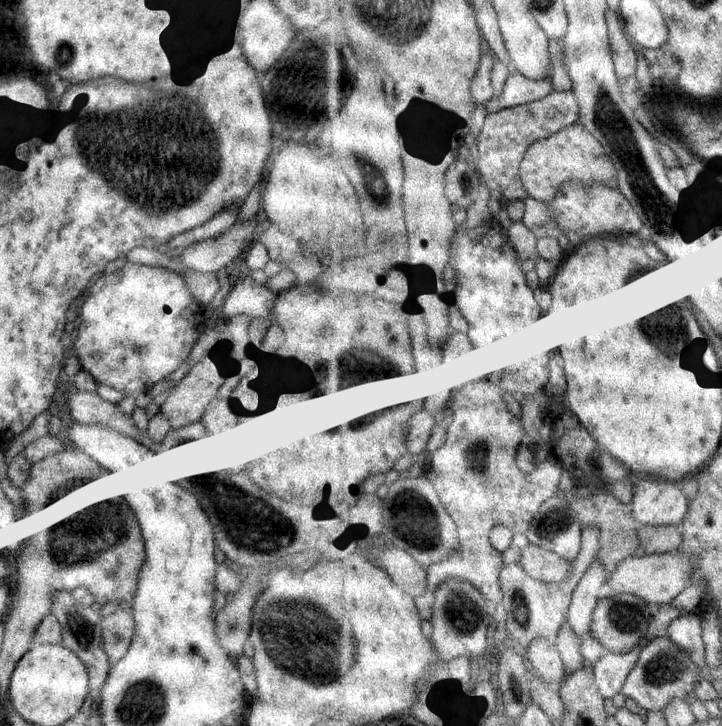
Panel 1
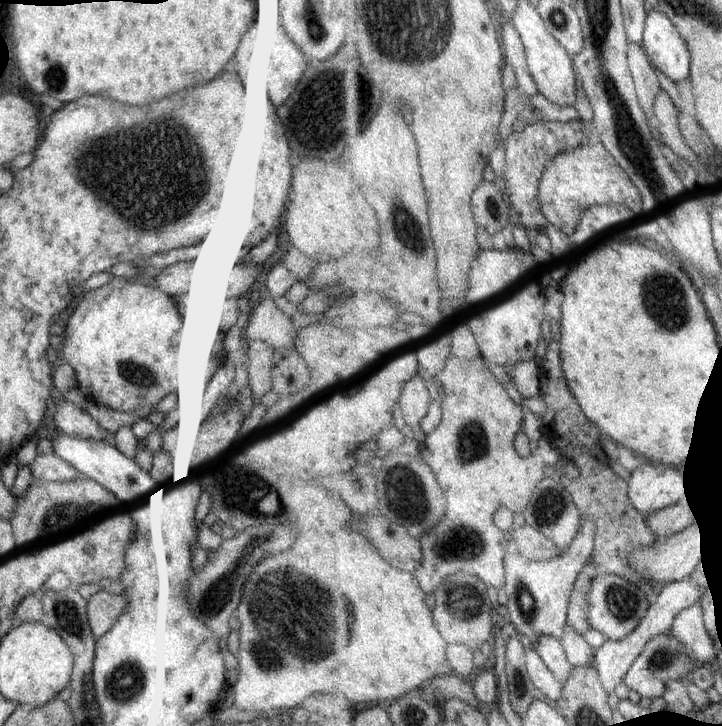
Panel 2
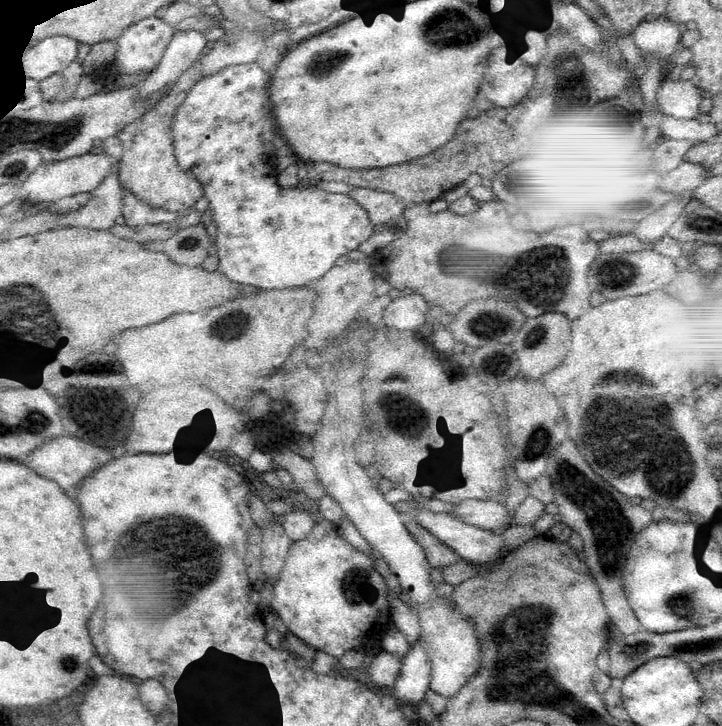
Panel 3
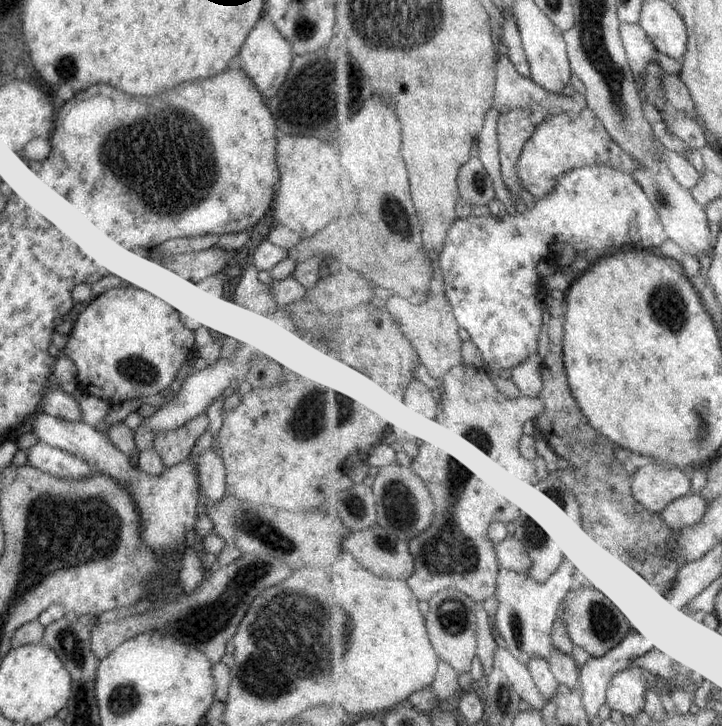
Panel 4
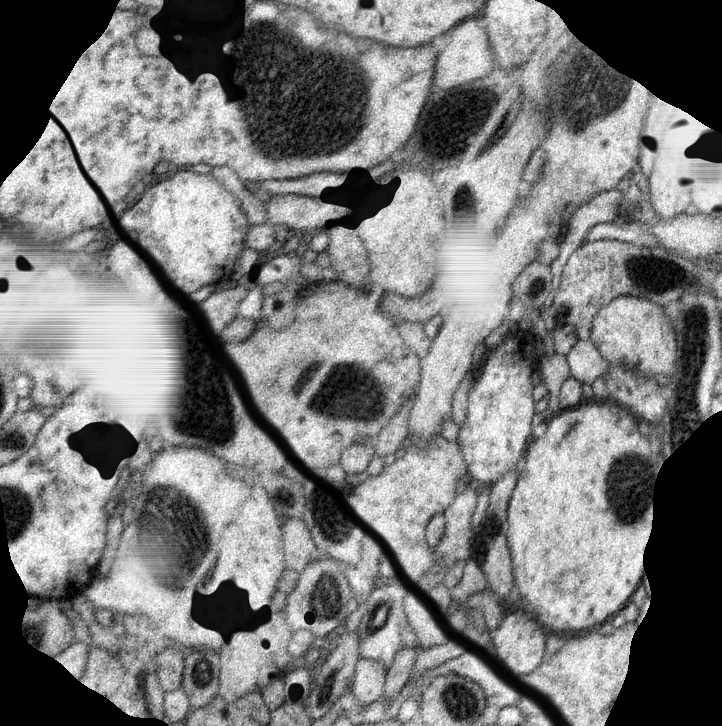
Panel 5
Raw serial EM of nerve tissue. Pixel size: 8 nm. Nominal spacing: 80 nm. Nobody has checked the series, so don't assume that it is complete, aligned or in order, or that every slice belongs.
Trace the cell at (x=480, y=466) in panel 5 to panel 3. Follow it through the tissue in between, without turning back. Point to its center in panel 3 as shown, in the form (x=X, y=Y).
(x=268, y=236)

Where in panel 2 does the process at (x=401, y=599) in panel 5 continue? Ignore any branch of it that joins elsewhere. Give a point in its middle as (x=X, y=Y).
(x=540, y=594)

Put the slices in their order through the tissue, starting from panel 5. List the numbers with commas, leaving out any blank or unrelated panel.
5, 1, 2, 4, 3

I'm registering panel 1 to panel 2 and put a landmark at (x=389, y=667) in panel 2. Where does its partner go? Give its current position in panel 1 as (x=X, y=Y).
(x=390, y=688)

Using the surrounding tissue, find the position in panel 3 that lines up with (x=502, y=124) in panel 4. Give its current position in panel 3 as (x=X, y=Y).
(x=132, y=222)

